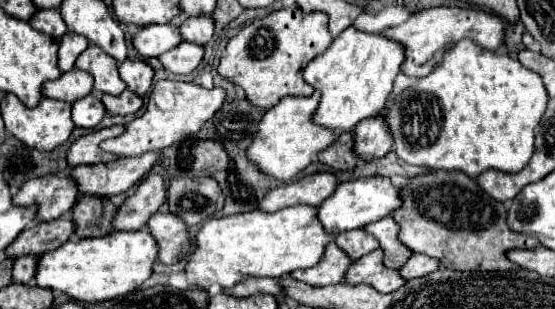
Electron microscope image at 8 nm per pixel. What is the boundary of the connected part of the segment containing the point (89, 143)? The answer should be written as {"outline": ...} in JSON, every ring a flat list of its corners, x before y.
{"outline":[[113,125,113,127,105,127,105,129,99,129,99,131,93,131,93,133,87,133,87,135,79,137,69,149,69,155,67,155,69,165,77,167,77,165,83,165,83,163,109,163,109,161,115,161,117,155,103,151,99,147,99,143,103,139,121,135,123,129,125,129,125,125]]}

